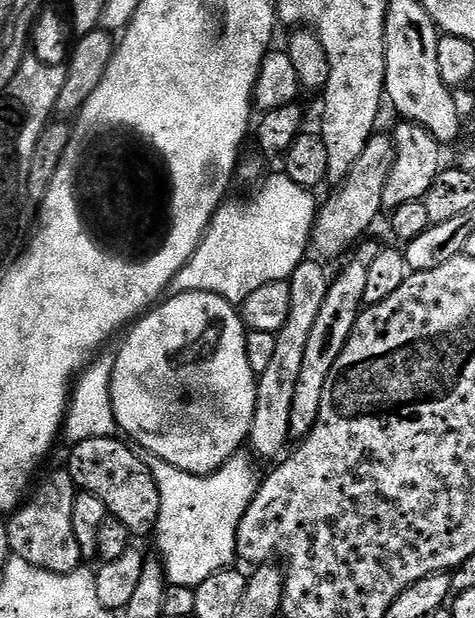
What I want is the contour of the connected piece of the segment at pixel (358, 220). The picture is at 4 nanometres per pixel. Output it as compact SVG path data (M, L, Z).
M373 134L368 139L366 150L362 150L358 162L354 162L348 177L339 184L335 189L336 193L325 204L323 201L319 205L310 241L311 251L317 257L340 256L344 251L347 253L361 239L359 236L382 215L382 190L390 172L394 153L391 135L380 135Z

